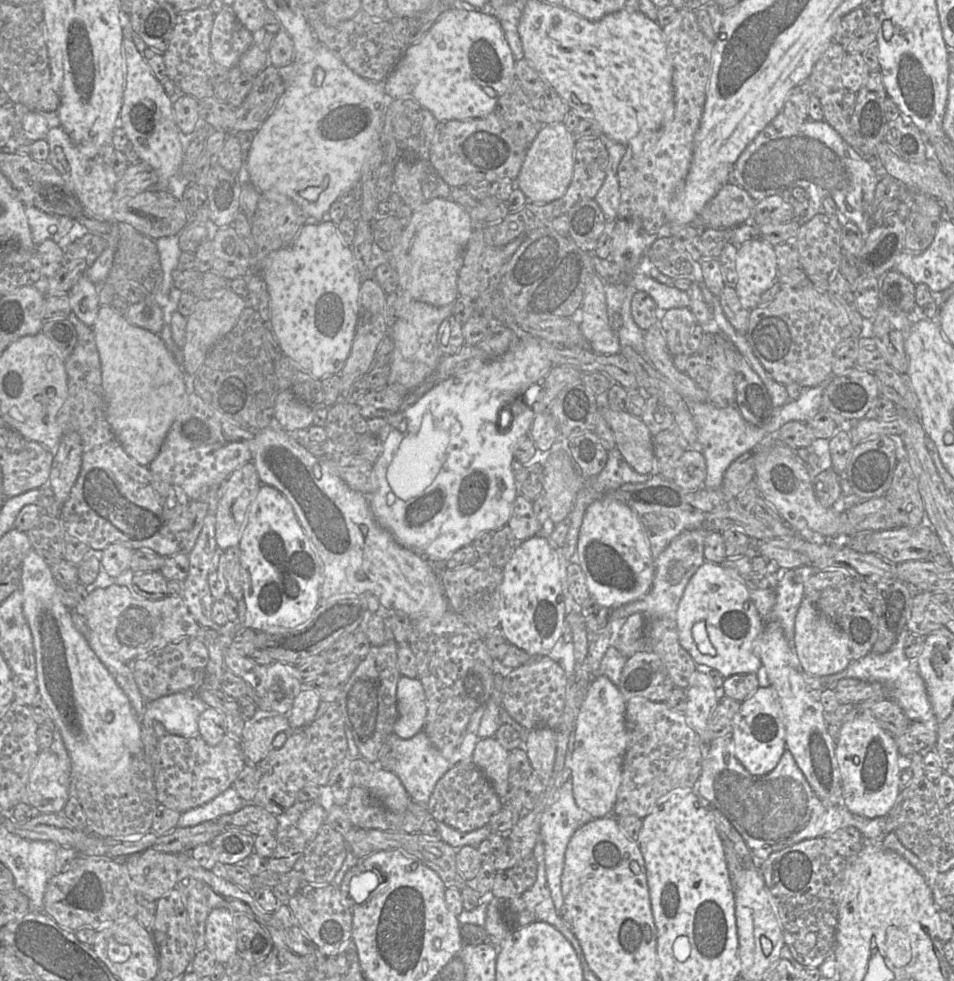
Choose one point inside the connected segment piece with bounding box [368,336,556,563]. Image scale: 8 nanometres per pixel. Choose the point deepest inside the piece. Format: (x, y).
(474, 491)

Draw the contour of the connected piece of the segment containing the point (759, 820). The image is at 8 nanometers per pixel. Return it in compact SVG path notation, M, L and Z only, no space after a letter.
M731 735L712 740L704 746L696 793L730 821L756 861L764 861L773 852L845 827L856 828L866 841L877 841L886 824L886 817L865 818L850 812L843 804L825 804L814 793L787 749L772 771L764 775L751 774L735 756Z

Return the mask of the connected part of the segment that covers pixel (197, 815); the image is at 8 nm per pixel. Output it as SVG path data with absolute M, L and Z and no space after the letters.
M231 786L209 802L182 813L177 826L193 827L207 821L216 821L223 815L239 811L247 804Z

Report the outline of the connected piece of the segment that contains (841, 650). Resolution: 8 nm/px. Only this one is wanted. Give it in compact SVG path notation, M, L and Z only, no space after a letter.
M806 597L803 598L795 619L791 640L793 652L802 671L813 676L829 676L843 671L852 661L848 635L830 619L821 614Z

